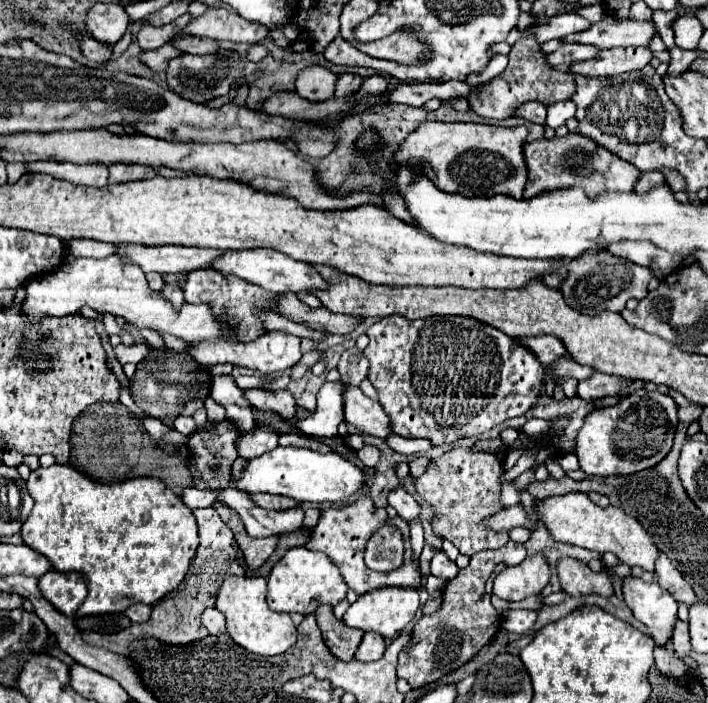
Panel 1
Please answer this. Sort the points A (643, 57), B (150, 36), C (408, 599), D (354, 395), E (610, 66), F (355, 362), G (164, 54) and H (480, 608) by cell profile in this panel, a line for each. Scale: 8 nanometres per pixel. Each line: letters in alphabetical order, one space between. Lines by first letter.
A E
B
C
D
F
G
H

